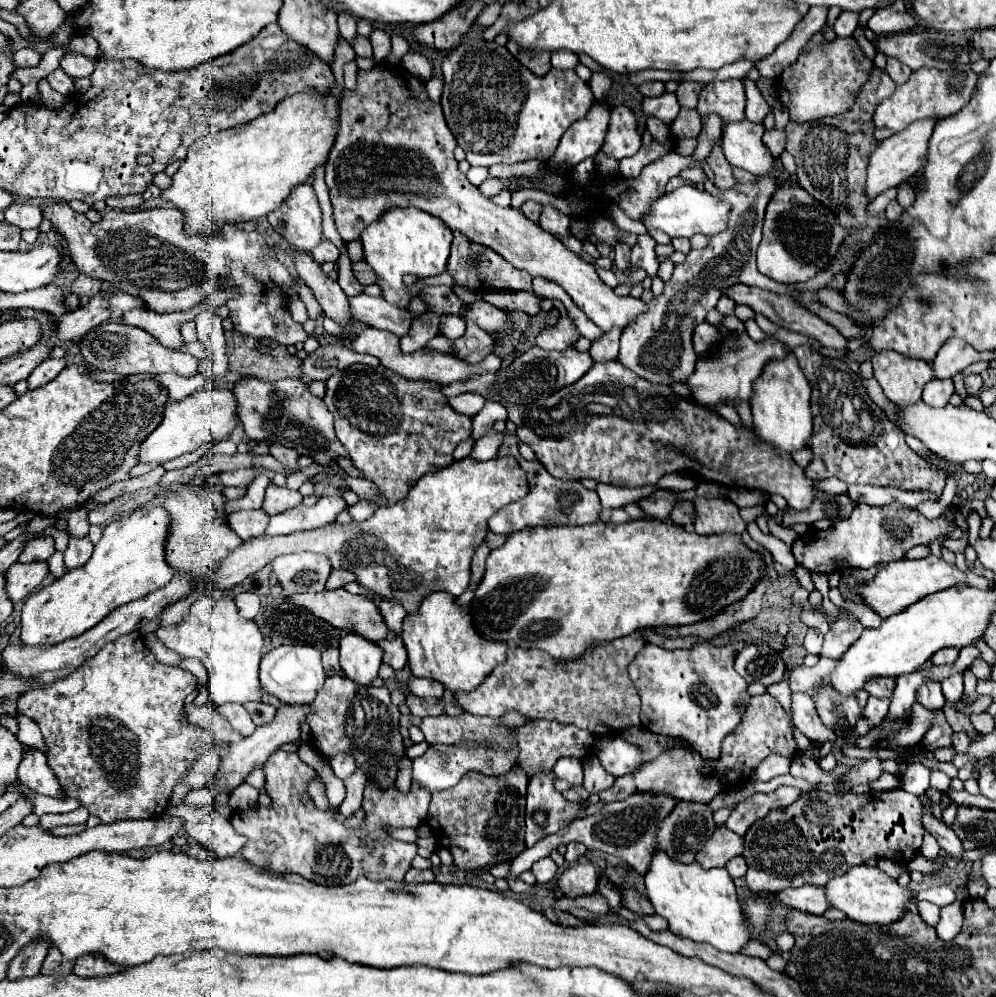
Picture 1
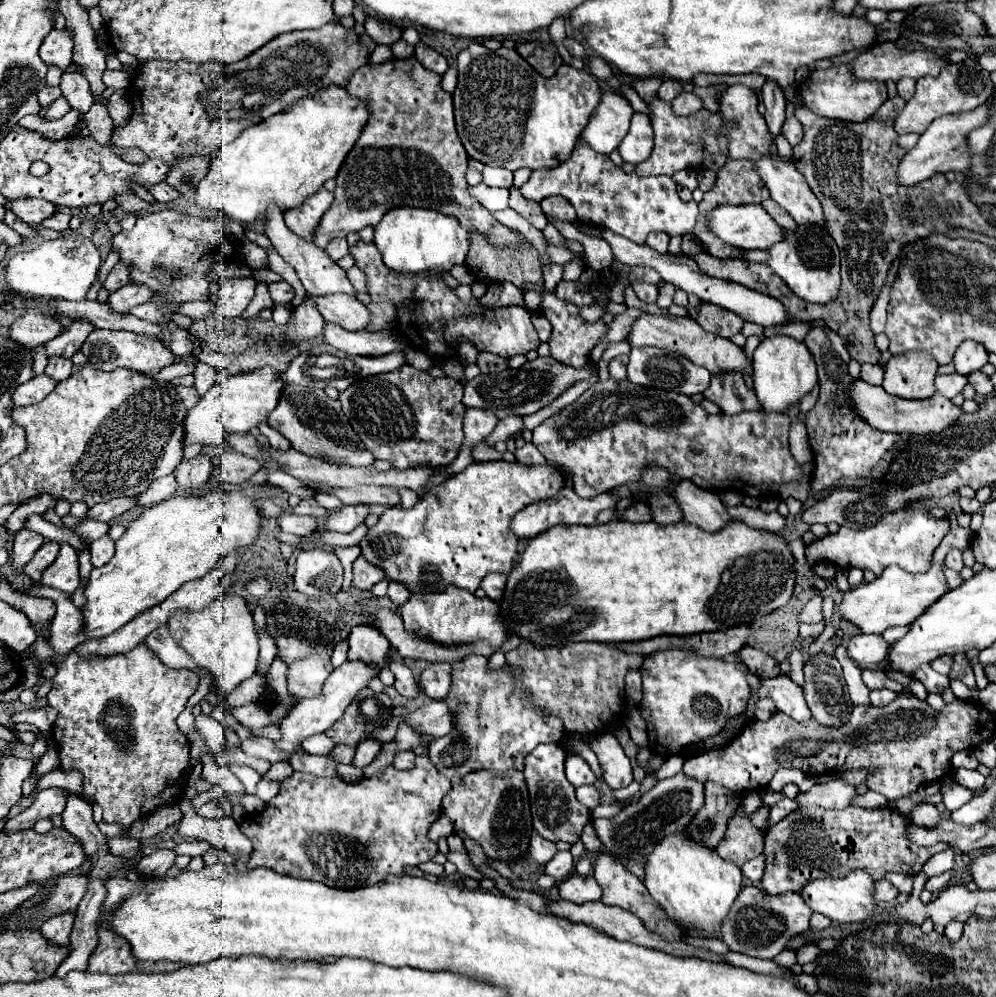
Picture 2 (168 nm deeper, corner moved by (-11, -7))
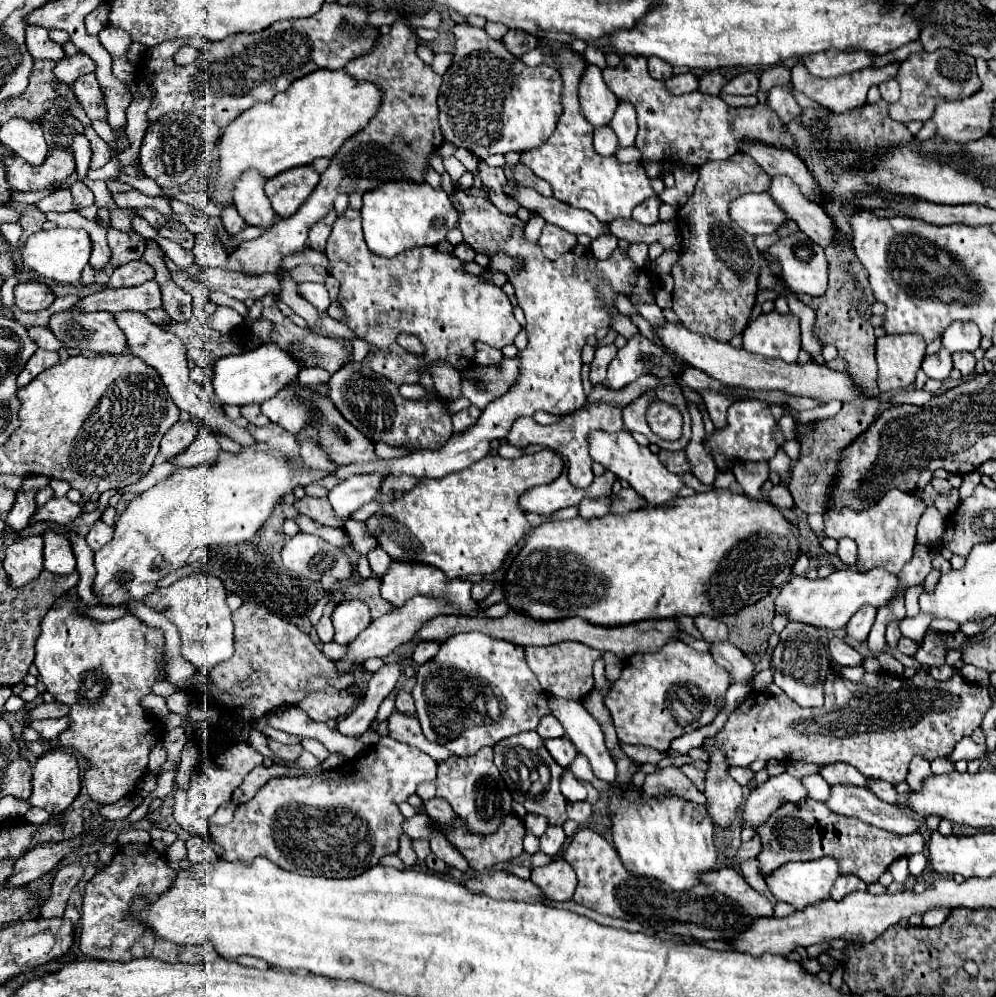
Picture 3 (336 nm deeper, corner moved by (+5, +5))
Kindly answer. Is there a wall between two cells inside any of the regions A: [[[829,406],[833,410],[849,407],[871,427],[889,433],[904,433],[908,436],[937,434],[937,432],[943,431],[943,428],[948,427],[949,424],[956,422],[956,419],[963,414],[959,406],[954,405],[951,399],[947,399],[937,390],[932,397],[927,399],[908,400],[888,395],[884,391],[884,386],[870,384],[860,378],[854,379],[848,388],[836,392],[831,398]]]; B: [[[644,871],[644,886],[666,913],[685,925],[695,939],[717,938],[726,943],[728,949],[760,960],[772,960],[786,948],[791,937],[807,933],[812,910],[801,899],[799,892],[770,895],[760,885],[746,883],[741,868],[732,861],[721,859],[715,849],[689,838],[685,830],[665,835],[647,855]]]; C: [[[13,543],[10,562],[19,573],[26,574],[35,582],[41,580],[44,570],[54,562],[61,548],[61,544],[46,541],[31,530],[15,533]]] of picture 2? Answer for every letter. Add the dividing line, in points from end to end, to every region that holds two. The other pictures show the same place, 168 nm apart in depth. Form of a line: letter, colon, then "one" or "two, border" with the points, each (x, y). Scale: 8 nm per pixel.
A: one
B: two, border (744, 883), (727, 913), (721, 919), (717, 937)
C: two, border (45, 540), (25, 563), (22, 572)

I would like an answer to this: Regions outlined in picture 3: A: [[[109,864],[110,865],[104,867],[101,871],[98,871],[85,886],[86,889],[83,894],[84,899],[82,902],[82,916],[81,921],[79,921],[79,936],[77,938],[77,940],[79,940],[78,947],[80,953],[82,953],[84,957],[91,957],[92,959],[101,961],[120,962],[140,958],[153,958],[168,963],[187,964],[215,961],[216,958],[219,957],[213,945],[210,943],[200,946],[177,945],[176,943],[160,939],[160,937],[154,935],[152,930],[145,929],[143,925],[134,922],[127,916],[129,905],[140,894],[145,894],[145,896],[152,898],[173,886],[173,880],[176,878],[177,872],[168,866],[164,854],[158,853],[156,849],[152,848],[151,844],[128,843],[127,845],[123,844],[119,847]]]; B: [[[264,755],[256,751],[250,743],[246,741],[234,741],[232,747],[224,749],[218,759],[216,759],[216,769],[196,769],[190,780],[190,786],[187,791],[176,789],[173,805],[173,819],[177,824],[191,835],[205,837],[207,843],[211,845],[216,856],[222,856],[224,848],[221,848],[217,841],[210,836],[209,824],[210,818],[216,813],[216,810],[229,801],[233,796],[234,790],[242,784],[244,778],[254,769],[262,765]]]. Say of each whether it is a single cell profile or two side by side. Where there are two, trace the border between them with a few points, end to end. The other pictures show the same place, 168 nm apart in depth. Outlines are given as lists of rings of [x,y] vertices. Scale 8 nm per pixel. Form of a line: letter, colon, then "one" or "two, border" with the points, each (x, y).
A: one
B: one

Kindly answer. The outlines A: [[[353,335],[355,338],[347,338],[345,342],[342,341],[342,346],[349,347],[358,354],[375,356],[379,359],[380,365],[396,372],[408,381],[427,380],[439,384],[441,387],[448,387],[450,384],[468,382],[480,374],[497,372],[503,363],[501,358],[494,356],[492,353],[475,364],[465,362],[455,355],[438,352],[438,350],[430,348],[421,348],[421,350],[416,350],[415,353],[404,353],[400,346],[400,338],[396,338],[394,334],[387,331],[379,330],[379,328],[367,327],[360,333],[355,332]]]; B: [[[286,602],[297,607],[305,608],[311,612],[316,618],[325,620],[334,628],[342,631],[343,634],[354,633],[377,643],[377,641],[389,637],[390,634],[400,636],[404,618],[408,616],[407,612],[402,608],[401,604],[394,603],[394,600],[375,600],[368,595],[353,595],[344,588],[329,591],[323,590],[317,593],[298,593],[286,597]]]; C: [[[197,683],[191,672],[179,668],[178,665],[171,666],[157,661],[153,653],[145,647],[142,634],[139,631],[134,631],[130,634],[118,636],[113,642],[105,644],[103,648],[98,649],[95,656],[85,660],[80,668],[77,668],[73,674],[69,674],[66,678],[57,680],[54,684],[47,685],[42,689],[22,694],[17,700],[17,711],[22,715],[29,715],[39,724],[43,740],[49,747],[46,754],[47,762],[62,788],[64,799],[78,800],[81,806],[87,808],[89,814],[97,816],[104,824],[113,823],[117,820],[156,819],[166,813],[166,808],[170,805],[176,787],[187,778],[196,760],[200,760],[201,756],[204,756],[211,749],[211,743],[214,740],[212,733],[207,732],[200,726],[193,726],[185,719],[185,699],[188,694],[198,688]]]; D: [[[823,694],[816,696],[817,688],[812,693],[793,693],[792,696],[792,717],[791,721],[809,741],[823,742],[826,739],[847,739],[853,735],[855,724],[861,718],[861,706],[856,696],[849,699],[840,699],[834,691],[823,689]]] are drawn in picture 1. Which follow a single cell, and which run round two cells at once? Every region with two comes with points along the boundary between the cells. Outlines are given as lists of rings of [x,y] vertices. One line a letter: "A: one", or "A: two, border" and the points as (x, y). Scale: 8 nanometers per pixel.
A: one
B: two, border (378, 602), (377, 606), (381, 618), (391, 633)
C: one
D: two, border (811, 693), (816, 713), (835, 737)

